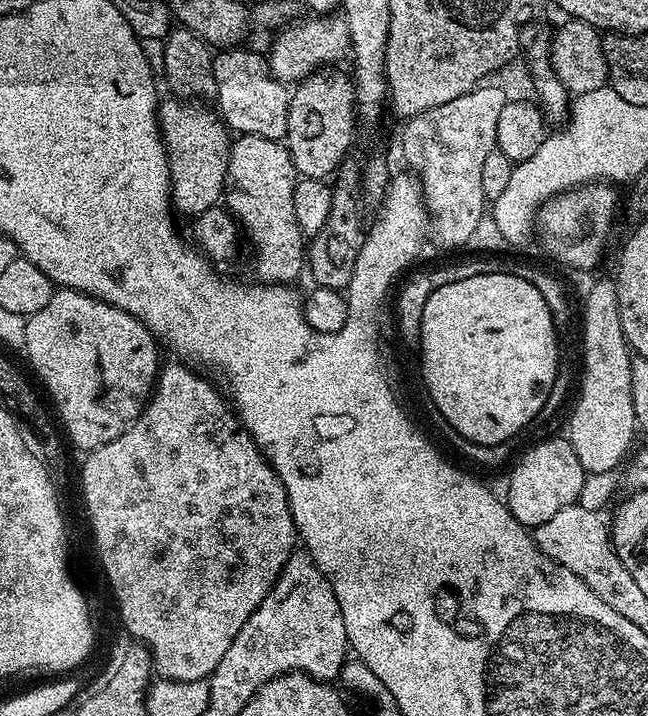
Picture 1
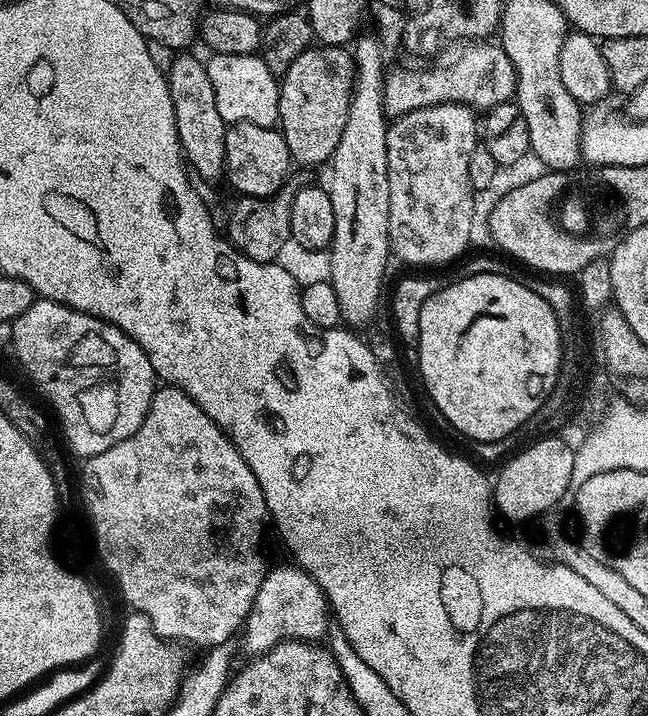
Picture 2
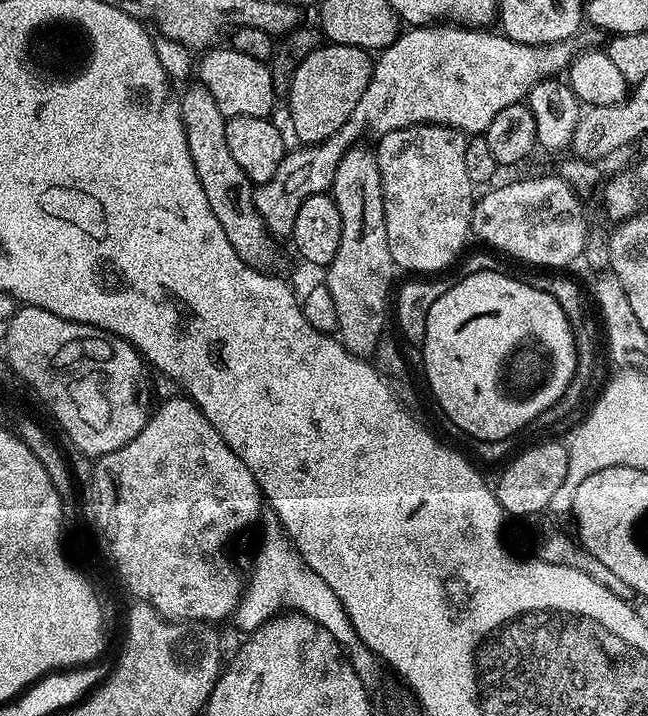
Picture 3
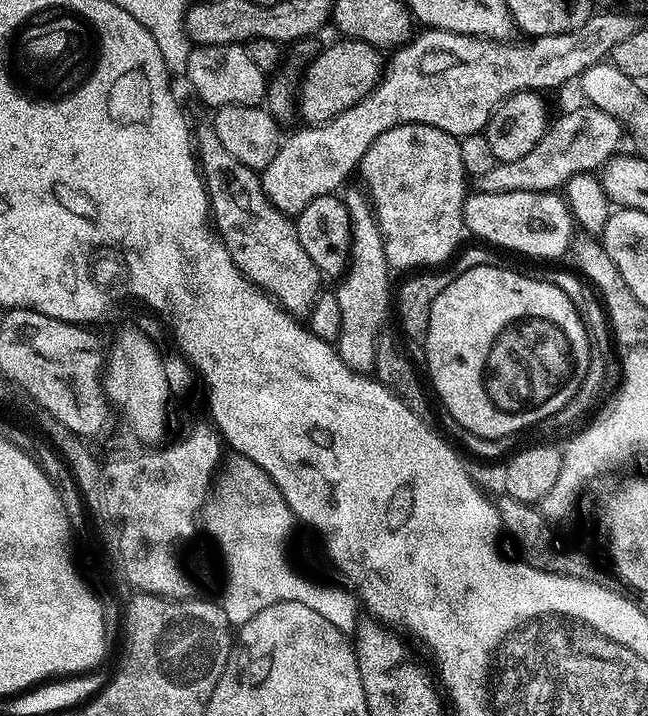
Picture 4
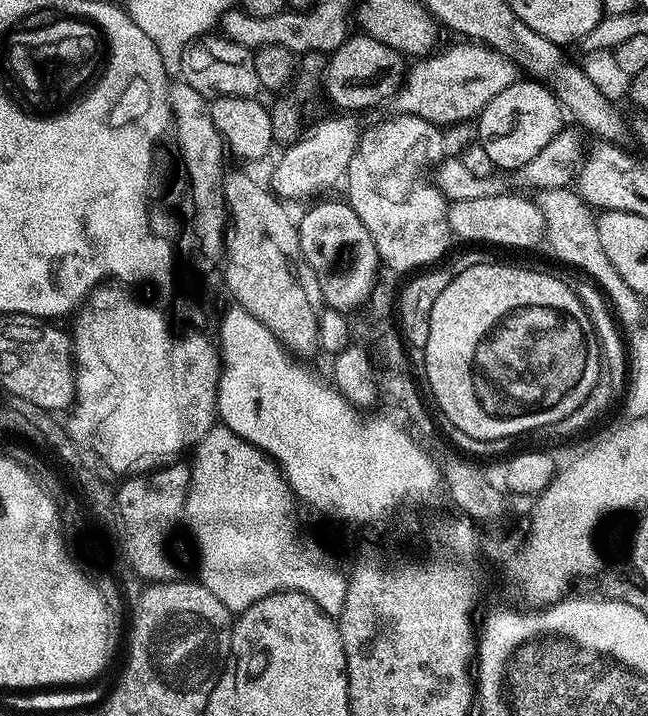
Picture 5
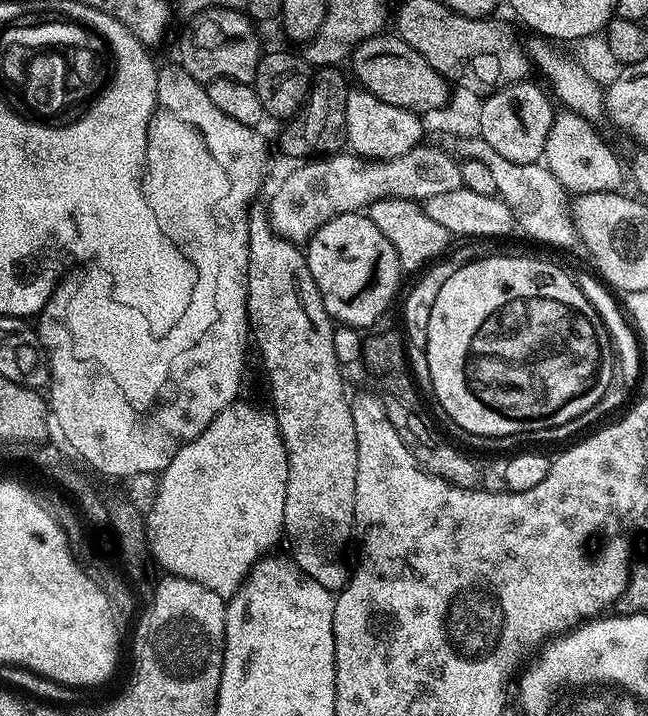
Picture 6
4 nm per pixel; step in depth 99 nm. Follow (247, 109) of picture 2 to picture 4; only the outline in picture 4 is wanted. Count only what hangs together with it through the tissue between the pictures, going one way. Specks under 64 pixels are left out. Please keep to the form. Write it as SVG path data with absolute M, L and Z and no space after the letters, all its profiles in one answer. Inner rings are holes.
M201 44L186 56L186 73L196 96L212 110L222 106L260 106L266 100L266 74L254 66L247 47L239 44Z

